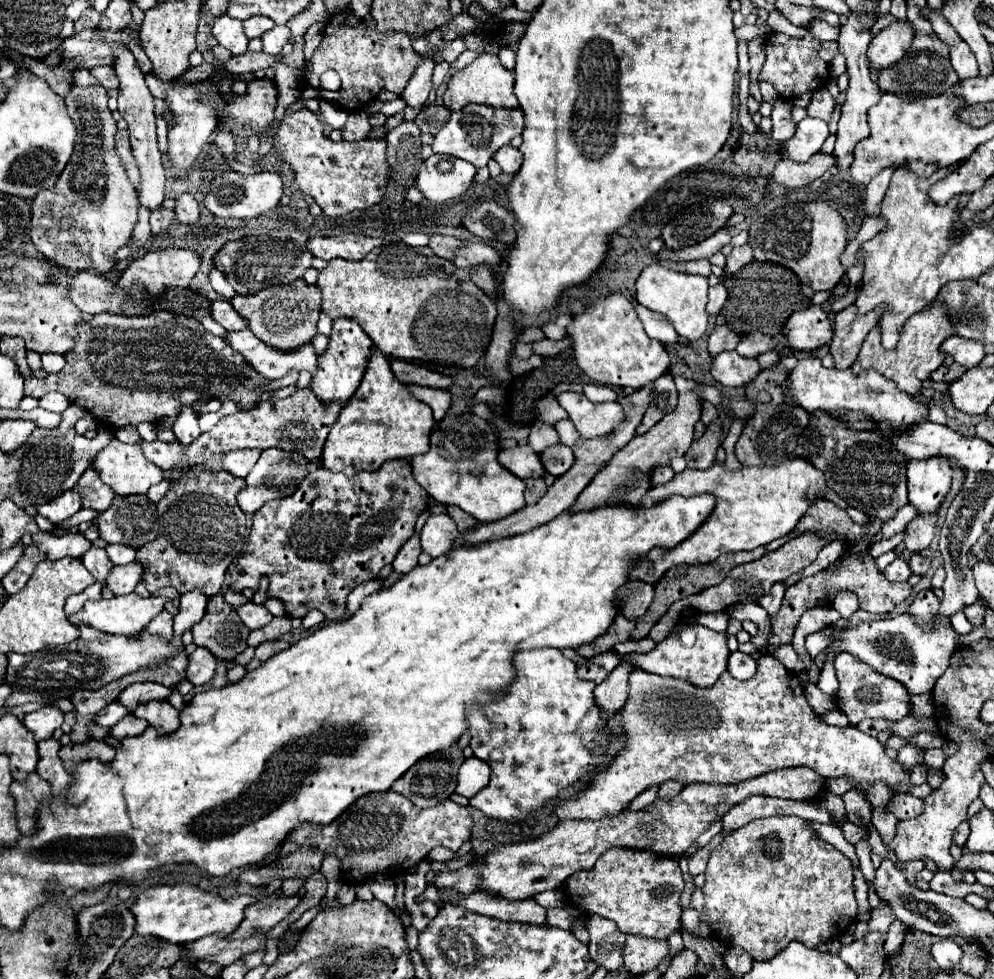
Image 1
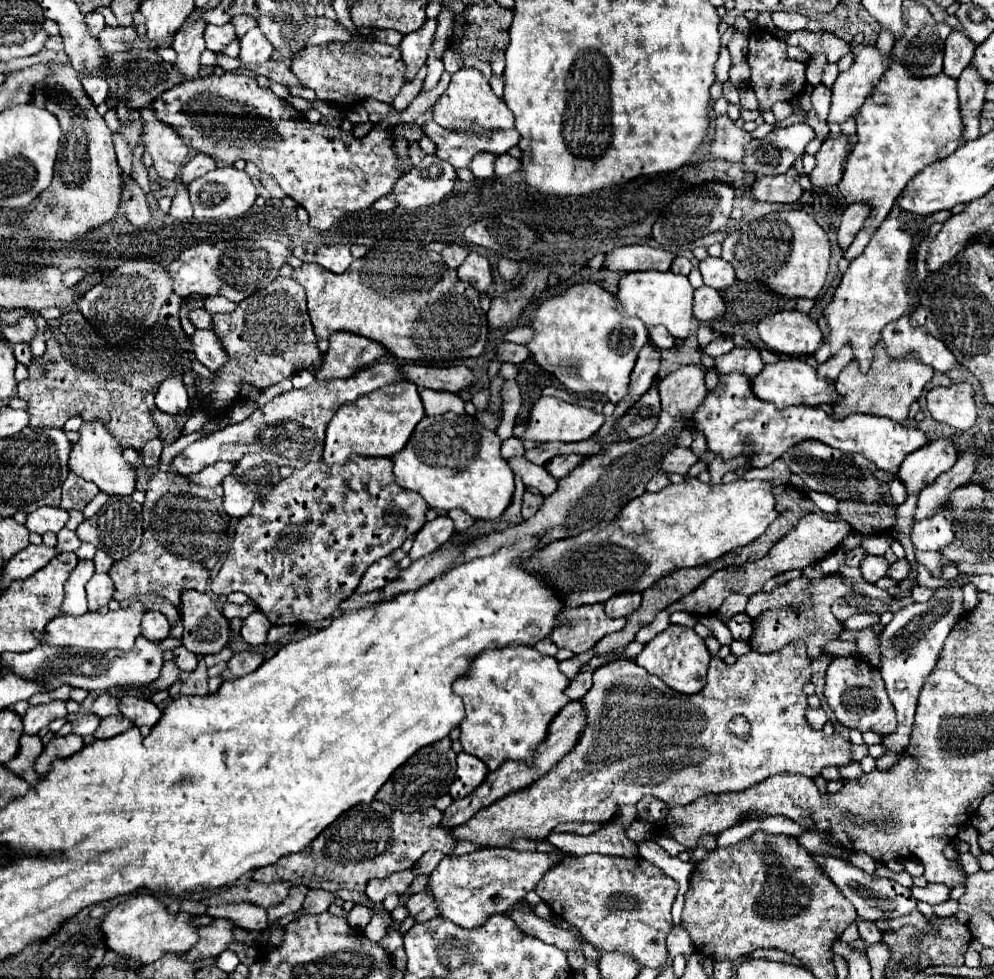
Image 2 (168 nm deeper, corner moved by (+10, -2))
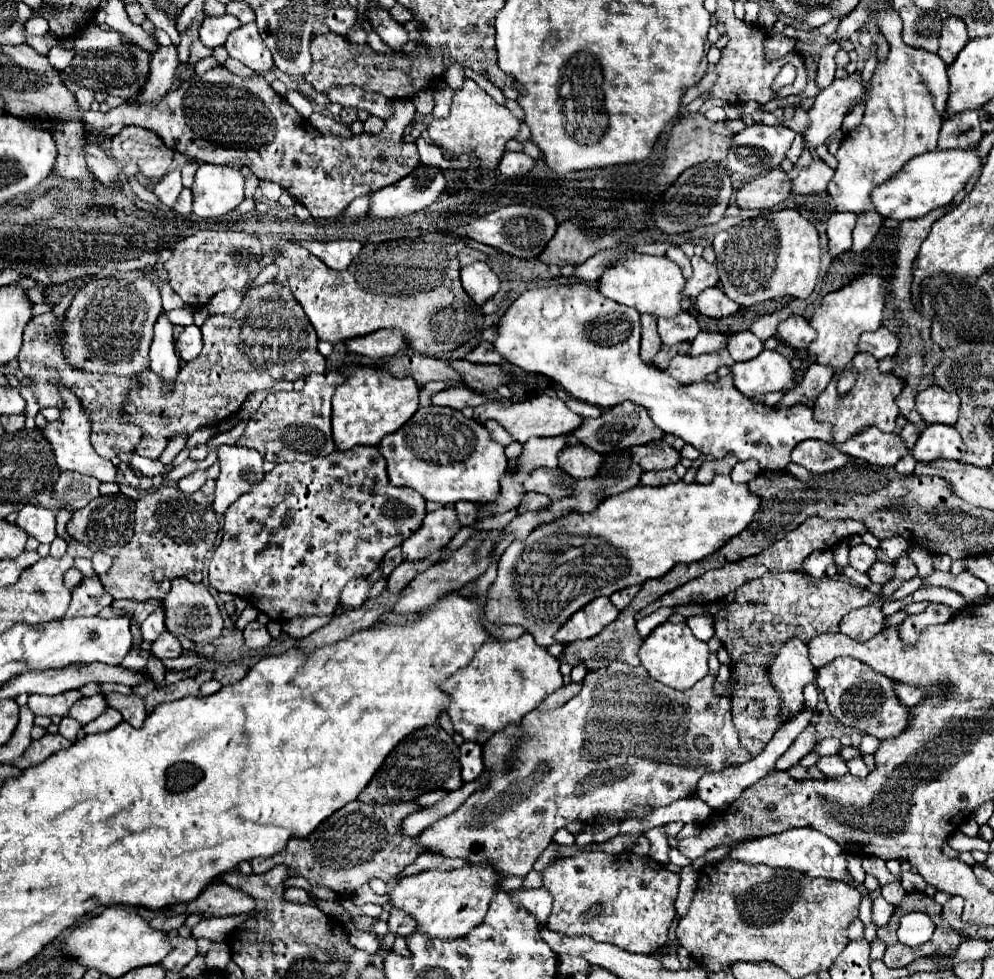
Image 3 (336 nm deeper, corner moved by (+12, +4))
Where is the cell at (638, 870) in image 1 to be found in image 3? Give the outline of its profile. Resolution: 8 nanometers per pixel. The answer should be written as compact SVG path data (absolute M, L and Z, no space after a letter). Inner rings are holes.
M579 850L573 856L561 858L543 872L543 886L553 894L553 912L547 920L547 926L553 932L565 936L589 936L595 942L615 944L627 952L635 954L653 954L667 942L669 926L675 918L675 898L679 892L681 874L669 872L663 864L655 862L649 856L637 856L633 852L607 854L593 850Z

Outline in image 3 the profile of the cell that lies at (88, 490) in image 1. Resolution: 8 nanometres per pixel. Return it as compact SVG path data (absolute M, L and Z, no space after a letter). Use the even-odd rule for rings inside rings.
M61 472L59 480L55 482L55 492L67 506L79 510L99 496L99 480L79 472Z

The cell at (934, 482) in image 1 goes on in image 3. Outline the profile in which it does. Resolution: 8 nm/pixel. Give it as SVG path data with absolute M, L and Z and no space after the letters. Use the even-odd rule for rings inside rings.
M931 424L919 436L911 454L919 462L929 462L933 458L961 460L961 456L965 454L965 444L963 444L959 432L953 426L945 426L945 424L933 426Z

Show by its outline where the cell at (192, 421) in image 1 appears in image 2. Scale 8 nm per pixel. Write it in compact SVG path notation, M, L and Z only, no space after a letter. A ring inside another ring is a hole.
M167 378L155 396L155 406L171 416L185 414L189 410L189 396L181 378Z

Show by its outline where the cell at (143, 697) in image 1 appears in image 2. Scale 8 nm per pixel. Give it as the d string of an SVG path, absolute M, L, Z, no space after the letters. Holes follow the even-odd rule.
M105 692L105 694L101 694L101 696L93 702L93 710L91 710L91 712L97 714L99 718L119 714L119 702L121 702L121 696L119 696L119 694Z

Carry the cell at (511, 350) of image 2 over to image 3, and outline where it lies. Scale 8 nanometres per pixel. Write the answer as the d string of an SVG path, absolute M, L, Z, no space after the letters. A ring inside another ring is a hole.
M481 342L477 348L473 348L469 354L465 354L465 358L469 362L477 362L477 364L501 364L501 360L503 360L489 342Z

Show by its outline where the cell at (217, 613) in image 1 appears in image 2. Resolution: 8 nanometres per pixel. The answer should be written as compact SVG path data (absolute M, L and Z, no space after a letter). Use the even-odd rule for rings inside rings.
M185 590L181 594L181 618L183 618L183 646L195 654L219 654L227 642L229 642L229 622L223 616L223 612L217 608L217 604L197 590Z

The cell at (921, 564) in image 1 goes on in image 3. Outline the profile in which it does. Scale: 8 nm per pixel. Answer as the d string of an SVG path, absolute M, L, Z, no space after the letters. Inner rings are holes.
M875 562L869 570L867 576L871 578L871 582L875 584L885 584L891 580L893 576L893 564L885 564L885 562Z

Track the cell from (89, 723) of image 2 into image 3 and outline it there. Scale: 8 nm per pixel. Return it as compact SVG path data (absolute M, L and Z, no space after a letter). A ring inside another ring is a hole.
M63 718L61 720L61 724L59 724L59 734L63 736L63 738L67 738L67 740L71 740L71 742L75 742L75 736L77 736L77 732L79 732L79 722L77 720L73 720L73 718Z

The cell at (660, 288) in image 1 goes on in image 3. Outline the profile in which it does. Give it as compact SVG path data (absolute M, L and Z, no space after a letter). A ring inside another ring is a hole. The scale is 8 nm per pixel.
M627 252L617 262L607 266L607 272L603 272L603 276L599 278L597 288L605 298L633 306L641 314L651 314L655 318L675 318L681 312L683 284L685 278L681 274L681 268L669 258Z

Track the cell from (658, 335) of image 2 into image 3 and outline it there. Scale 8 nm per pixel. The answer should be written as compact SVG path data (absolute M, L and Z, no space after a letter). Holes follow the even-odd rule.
M681 312L677 320L659 320L659 336L667 346L679 344L683 340L691 342L699 334L699 324L689 312Z

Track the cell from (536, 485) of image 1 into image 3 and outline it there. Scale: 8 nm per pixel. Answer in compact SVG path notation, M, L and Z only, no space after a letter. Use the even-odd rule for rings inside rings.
M527 492L525 496L523 496L523 500L521 500L521 504L519 504L519 514L521 512L537 512L537 510L543 510L543 508L547 508L547 504L549 504L551 500L549 500L549 496L545 496L545 494L537 494L537 492Z

